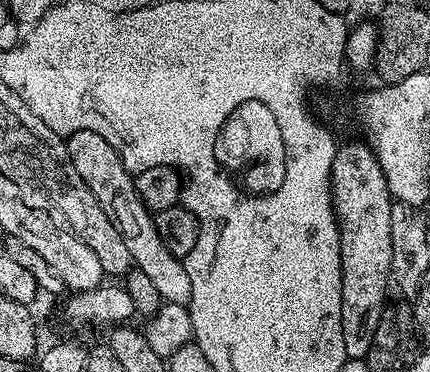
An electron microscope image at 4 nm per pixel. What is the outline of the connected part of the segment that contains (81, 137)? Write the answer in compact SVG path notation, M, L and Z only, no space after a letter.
M87 129L69 134L65 143L72 159L72 167L80 171L80 179L88 183L100 207L104 207L104 215L108 215L116 231L120 231L120 239L124 239L124 247L128 247L133 268L148 275L150 282L162 296L163 302L171 301L177 305L189 306L192 283L186 266L172 255L172 251L168 251L164 239L160 239L160 231L156 227L152 212L138 197L135 178L124 167L118 152L104 138L96 135L96 131Z

